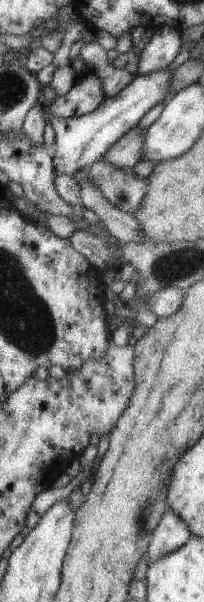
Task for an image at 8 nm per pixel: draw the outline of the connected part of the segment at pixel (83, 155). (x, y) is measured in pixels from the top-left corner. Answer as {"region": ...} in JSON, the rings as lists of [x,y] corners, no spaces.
{"region":[[[163,69],[150,75],[136,75],[133,80],[116,96],[106,98],[104,103],[93,112],[80,117],[61,118],[48,116],[56,132],[56,142],[51,148],[56,175],[73,176],[79,169],[93,163],[105,155],[106,150],[117,143],[126,132],[131,131],[157,103],[166,100],[173,71]]]}

